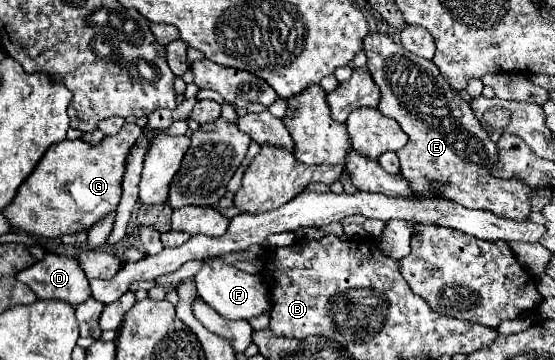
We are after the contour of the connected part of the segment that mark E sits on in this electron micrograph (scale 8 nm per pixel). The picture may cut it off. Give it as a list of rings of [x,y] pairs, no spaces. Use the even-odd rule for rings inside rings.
[[[381,33],[363,37],[367,69],[381,91],[379,111],[395,119],[409,135],[409,143],[397,151],[401,175],[415,193],[437,195],[467,209],[485,209],[513,221],[525,221],[531,205],[529,195],[536,188],[515,179],[495,179],[489,171],[497,159],[497,147],[475,119],[469,103],[447,87],[435,63],[417,57]]]

